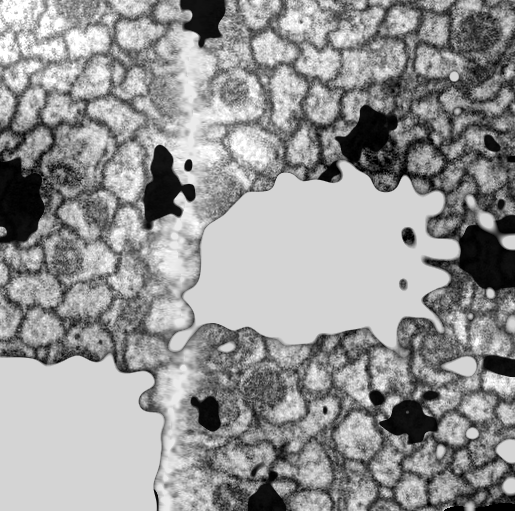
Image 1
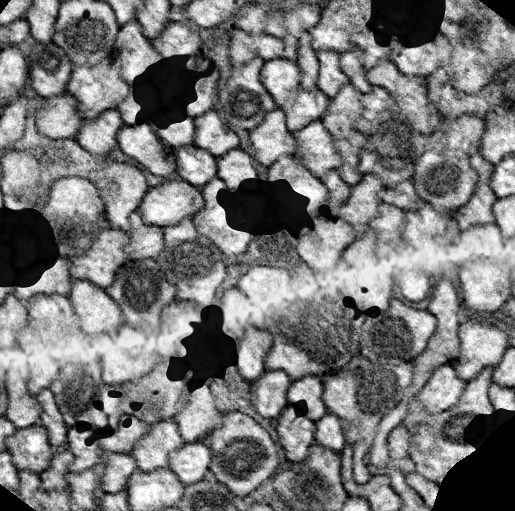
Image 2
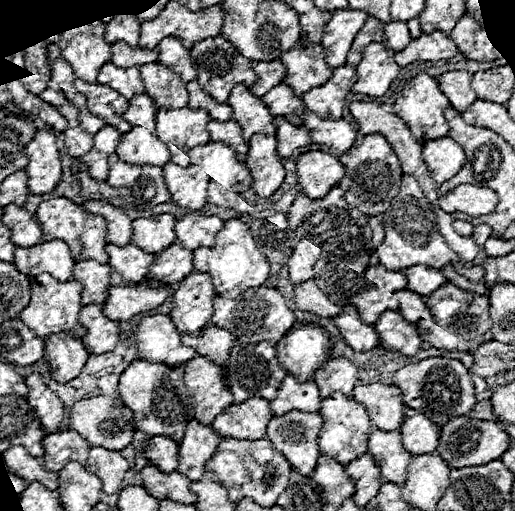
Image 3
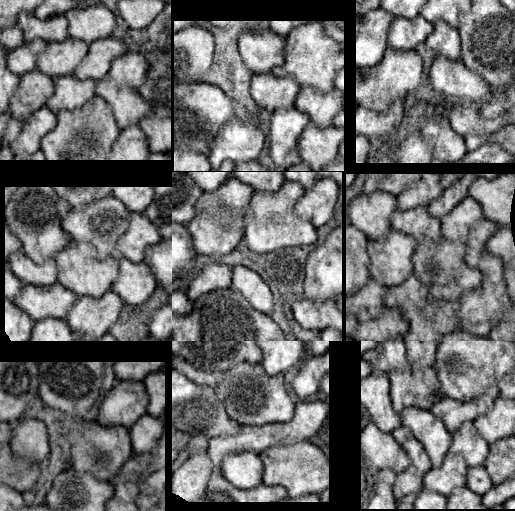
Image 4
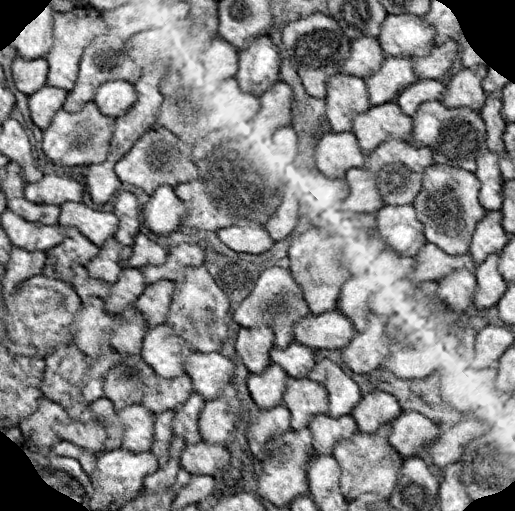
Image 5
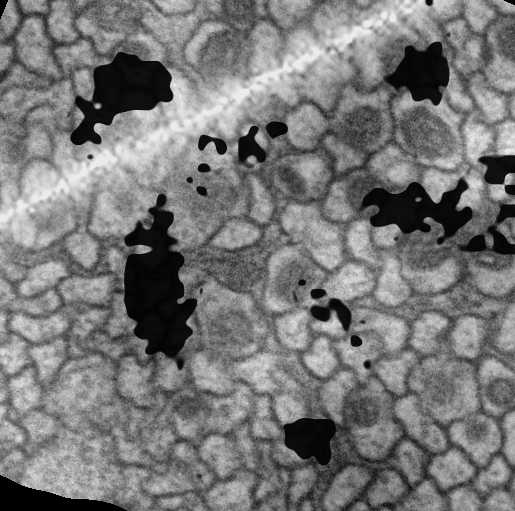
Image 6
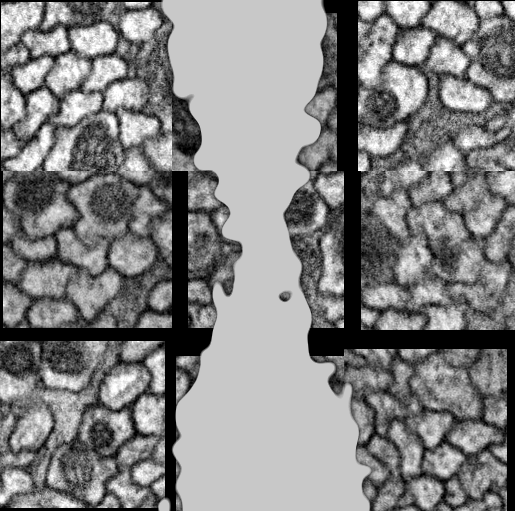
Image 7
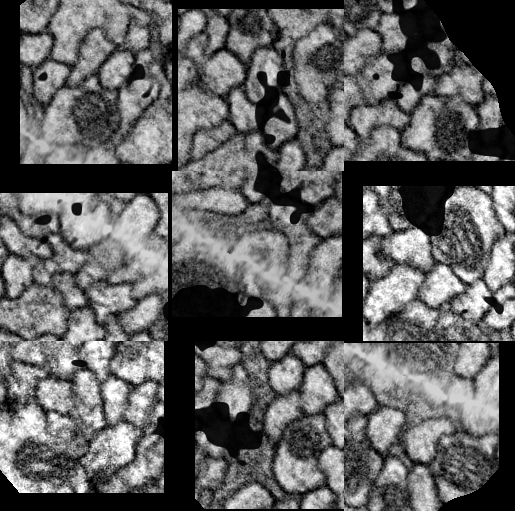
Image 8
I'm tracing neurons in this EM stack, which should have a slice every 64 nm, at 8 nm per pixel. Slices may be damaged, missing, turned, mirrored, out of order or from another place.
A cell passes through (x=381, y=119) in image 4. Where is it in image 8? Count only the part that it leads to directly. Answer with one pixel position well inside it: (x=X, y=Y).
(x=282, y=409)

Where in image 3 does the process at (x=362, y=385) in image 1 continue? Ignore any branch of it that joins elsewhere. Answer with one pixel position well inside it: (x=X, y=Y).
(x=326, y=99)

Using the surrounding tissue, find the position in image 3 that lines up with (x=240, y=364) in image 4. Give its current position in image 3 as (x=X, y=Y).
(x=349, y=200)

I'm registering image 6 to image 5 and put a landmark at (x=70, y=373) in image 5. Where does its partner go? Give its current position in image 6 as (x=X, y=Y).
(x=140, y=433)

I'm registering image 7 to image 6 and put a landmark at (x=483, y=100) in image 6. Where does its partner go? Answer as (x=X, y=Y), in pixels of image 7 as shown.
(x=38, y=114)

